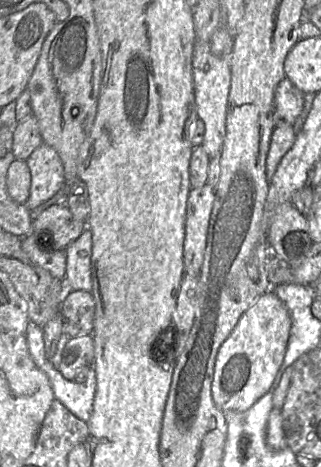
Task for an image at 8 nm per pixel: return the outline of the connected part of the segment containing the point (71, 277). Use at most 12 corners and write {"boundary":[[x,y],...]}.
{"boundary":[[92,232],[66,248],[66,289],[92,291]]}

